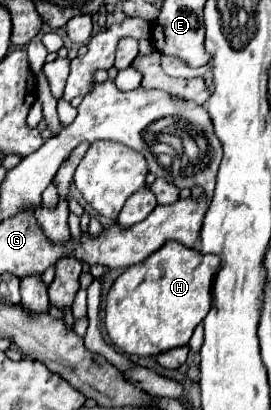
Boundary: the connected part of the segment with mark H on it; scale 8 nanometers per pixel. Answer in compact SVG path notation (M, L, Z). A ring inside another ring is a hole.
M169 242L151 254L145 262L125 268L107 294L105 304L105 328L107 336L121 352L129 356L155 356L179 346L185 346L195 330L195 326L207 316L211 304L211 284L219 268L219 258L213 254L201 256L179 242Z

